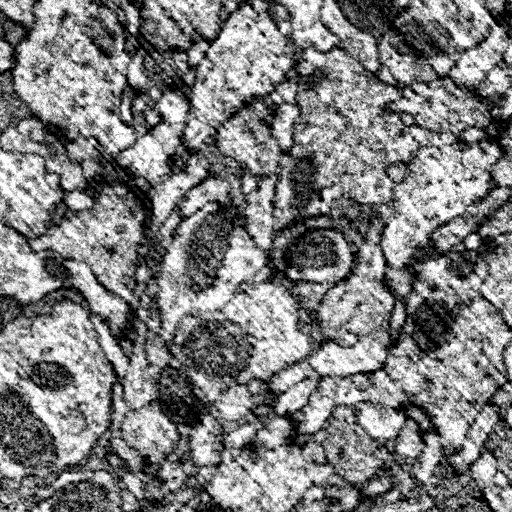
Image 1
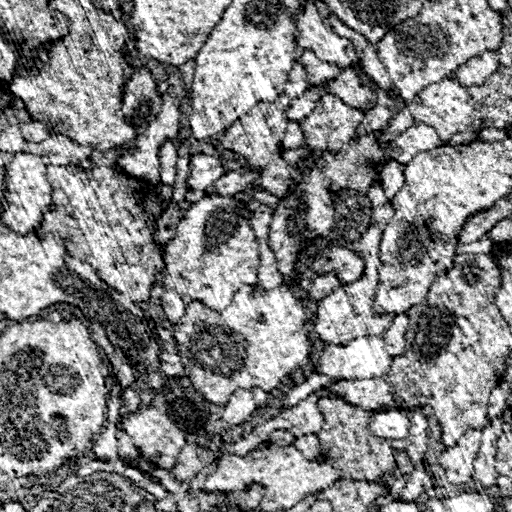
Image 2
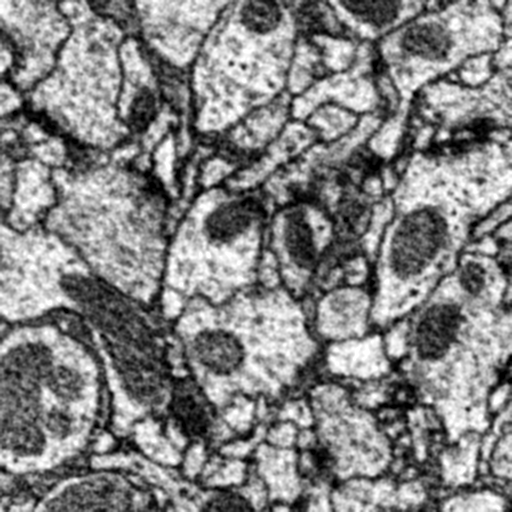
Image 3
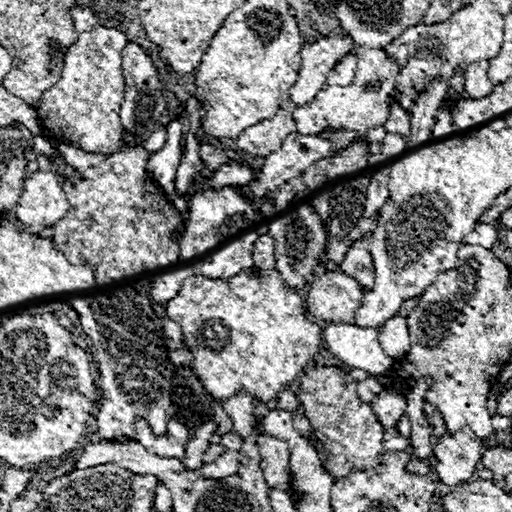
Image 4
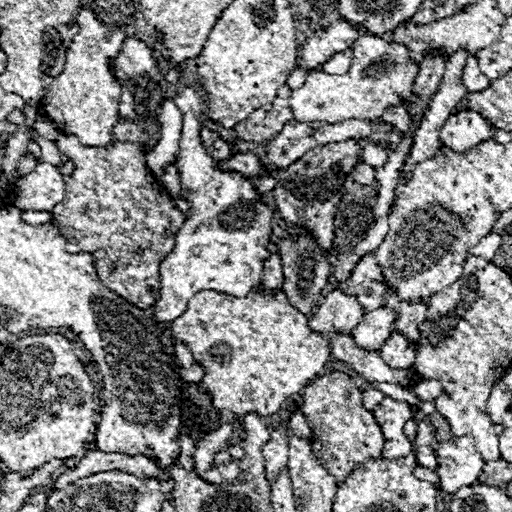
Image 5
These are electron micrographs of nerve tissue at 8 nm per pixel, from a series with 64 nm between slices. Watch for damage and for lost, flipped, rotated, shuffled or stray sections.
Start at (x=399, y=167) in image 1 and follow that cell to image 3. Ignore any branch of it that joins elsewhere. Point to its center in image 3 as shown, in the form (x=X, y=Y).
(x=390, y=180)

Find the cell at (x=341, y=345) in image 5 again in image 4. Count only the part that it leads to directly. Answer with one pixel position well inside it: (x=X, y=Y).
(x=359, y=348)

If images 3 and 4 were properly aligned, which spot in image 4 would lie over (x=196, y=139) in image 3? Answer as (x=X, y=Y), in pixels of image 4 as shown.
(x=198, y=146)

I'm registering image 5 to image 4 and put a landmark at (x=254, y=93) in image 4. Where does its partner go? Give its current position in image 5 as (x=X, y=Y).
(x=250, y=83)

